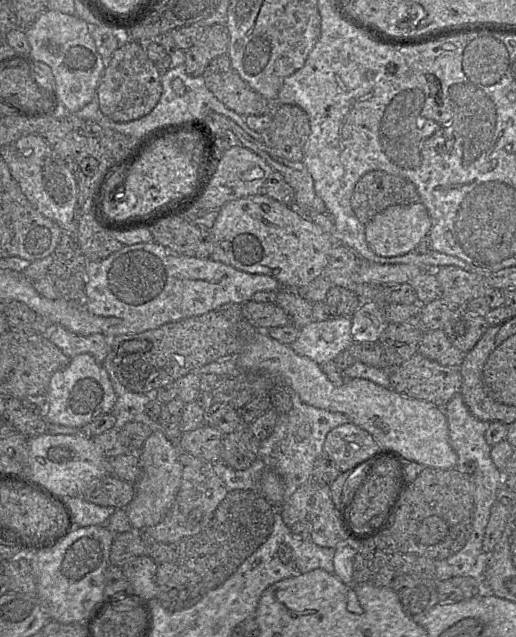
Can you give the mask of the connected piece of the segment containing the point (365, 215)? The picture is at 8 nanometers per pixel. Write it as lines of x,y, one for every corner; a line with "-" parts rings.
374,170
362,176
355,185
351,207
357,219
366,225
388,207
413,204
419,199
410,180

